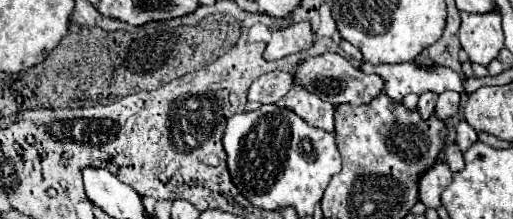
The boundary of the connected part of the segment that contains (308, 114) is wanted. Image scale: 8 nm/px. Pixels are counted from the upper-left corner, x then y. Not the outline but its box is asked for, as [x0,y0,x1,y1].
[277,86,335,132]

